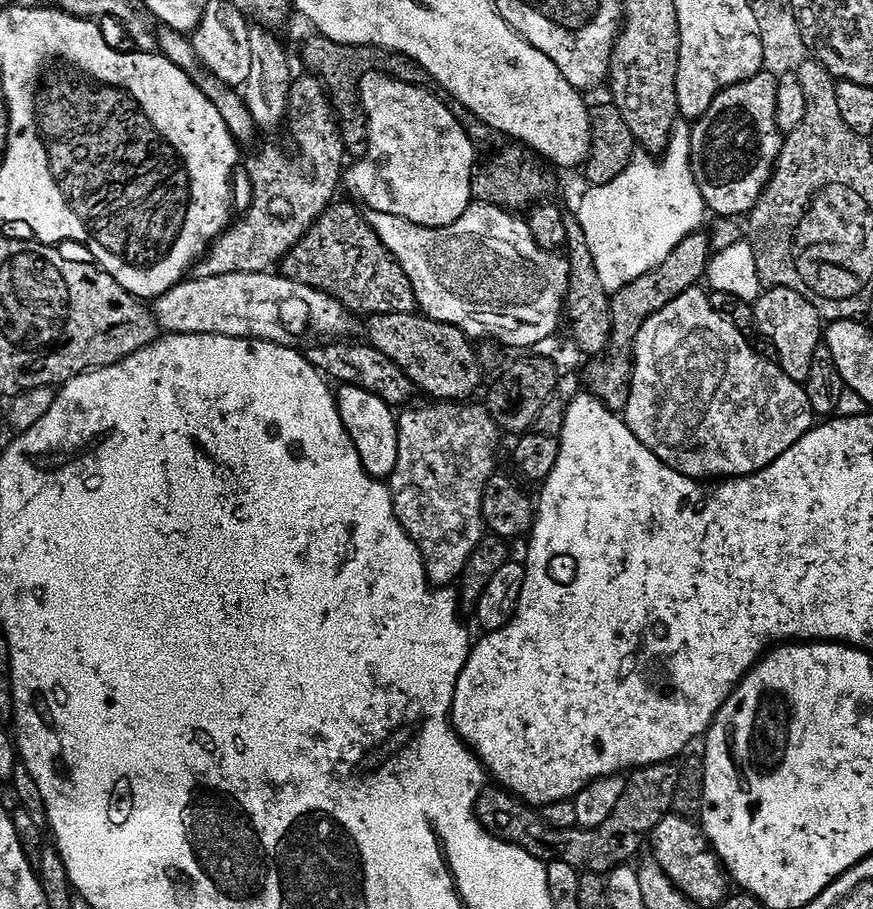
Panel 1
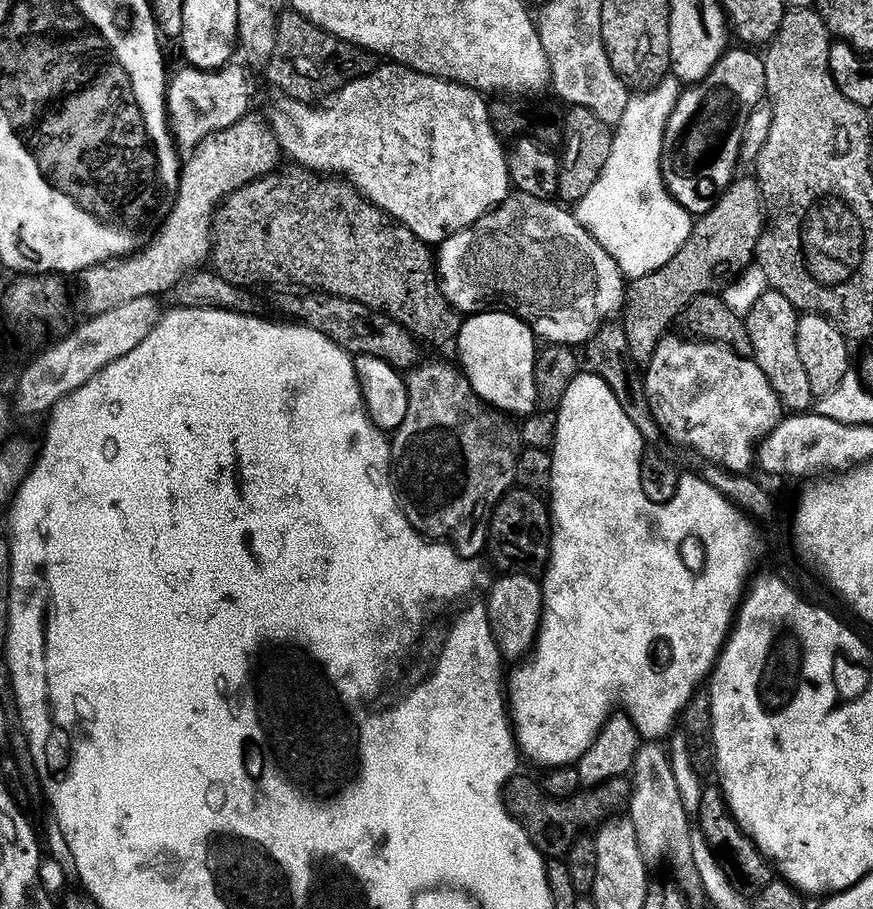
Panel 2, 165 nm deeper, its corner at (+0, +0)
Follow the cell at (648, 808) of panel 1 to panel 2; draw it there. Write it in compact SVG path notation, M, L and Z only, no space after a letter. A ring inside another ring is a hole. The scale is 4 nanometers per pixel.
M517 774L509 779L502 796L508 811L518 817L528 831L533 844L540 849L541 853L549 854L548 852L555 850L556 844L564 844L567 840L574 839L579 832L590 831L591 833L599 829L600 825L609 818L623 813L620 811L623 808L625 811L629 807L633 790L633 785L629 781L627 784L626 781L627 779L624 778L608 780L595 790L581 791L566 800L553 800L542 798L541 793L524 777L524 774Z

